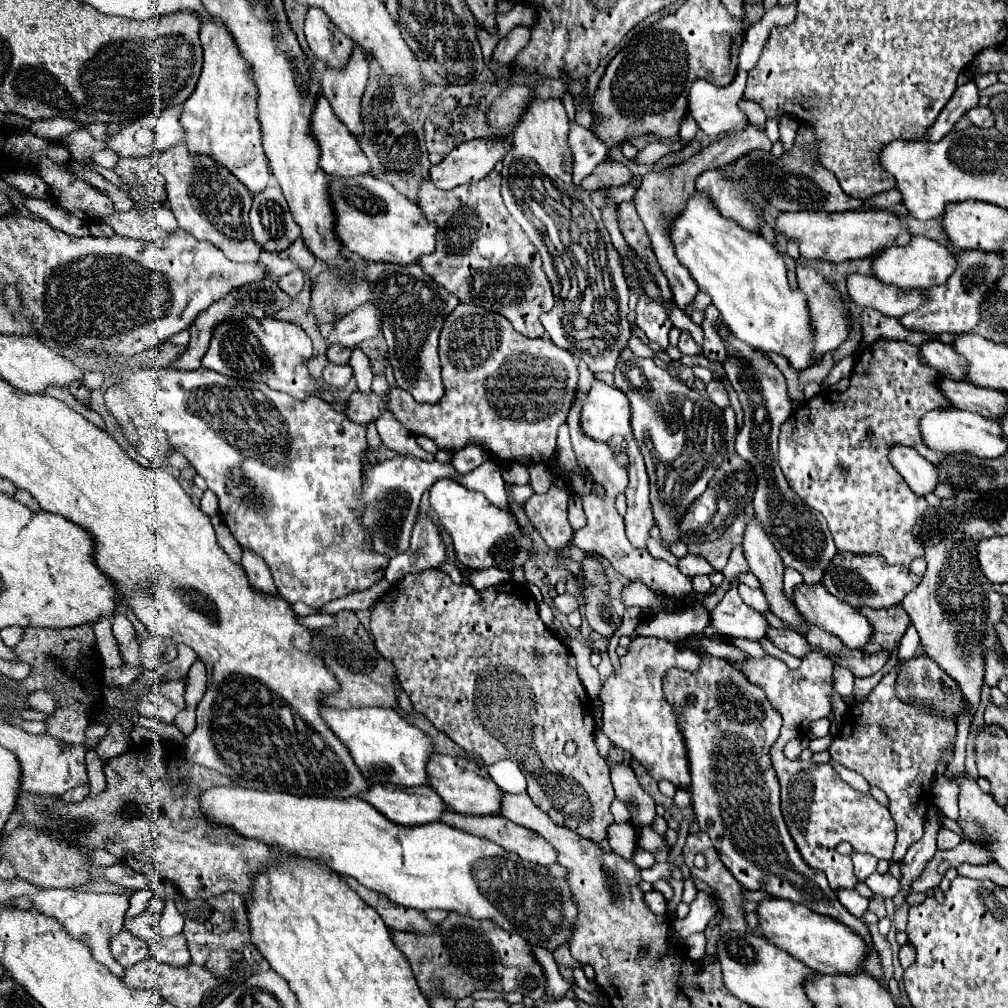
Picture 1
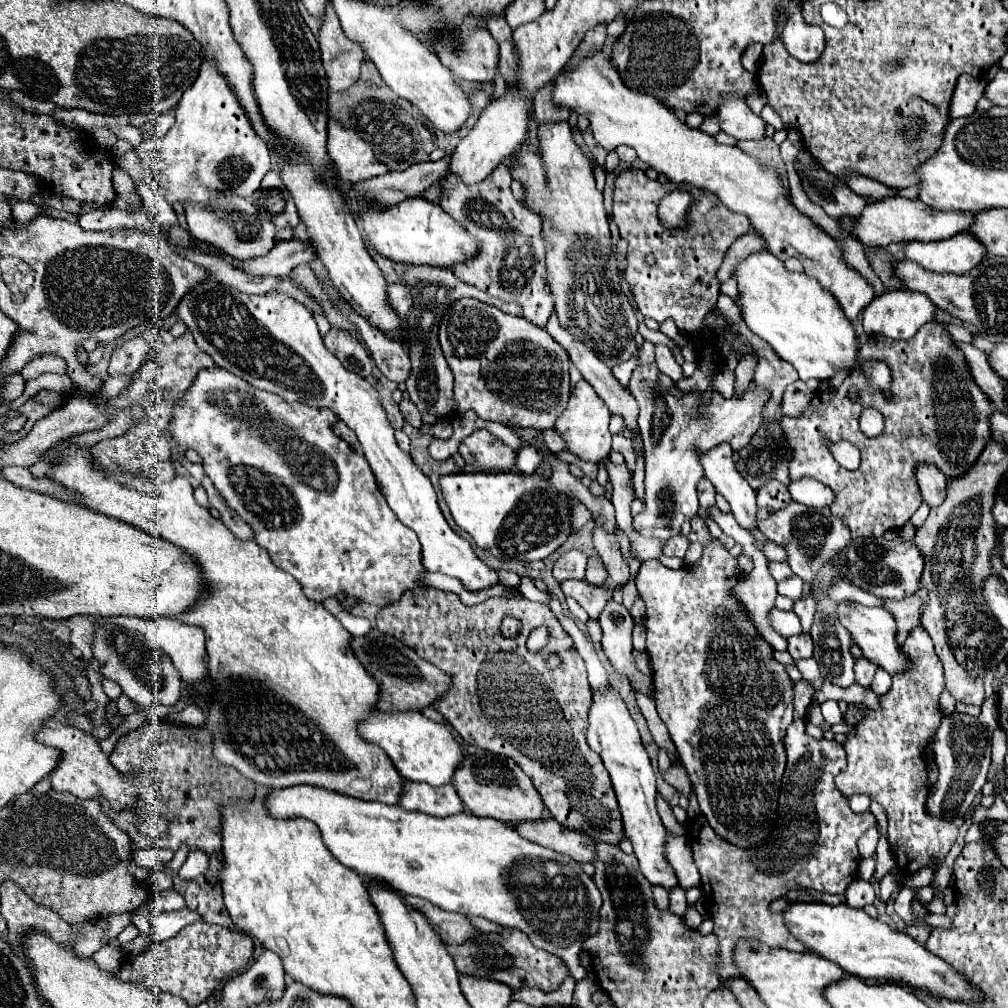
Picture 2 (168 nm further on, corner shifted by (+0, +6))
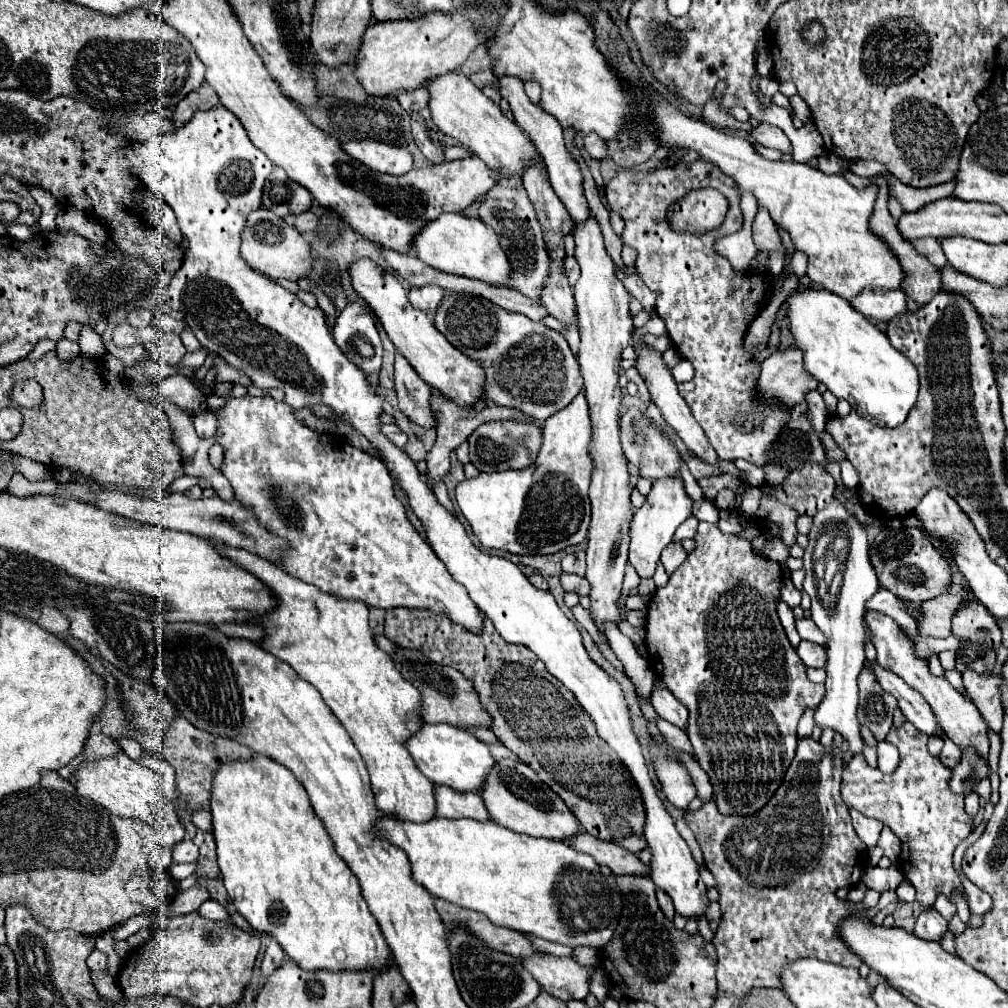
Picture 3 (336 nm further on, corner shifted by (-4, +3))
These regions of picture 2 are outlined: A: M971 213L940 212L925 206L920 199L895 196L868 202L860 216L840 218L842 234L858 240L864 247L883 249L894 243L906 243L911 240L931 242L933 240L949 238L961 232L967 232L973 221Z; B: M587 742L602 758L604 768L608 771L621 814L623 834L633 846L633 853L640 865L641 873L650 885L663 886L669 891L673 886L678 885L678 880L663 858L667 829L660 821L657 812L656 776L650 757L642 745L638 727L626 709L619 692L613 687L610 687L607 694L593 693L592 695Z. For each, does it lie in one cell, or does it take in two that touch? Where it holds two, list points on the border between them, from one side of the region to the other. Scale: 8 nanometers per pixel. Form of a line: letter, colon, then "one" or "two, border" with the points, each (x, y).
A: one
B: one

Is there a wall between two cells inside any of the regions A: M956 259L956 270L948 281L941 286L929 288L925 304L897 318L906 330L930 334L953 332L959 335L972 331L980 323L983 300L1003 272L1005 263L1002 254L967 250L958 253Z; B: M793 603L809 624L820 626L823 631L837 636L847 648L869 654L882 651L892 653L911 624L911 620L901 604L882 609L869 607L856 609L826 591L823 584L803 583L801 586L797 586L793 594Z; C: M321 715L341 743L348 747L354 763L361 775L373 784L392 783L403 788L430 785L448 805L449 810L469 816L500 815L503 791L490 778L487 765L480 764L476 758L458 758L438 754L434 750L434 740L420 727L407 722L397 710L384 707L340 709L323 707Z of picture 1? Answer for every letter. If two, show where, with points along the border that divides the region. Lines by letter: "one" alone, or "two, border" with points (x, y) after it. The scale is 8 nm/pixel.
A: one
B: two, border (860, 609), (874, 629), (873, 635), (863, 647), (863, 650)
C: two, border (437, 753), (426, 765), (429, 784)

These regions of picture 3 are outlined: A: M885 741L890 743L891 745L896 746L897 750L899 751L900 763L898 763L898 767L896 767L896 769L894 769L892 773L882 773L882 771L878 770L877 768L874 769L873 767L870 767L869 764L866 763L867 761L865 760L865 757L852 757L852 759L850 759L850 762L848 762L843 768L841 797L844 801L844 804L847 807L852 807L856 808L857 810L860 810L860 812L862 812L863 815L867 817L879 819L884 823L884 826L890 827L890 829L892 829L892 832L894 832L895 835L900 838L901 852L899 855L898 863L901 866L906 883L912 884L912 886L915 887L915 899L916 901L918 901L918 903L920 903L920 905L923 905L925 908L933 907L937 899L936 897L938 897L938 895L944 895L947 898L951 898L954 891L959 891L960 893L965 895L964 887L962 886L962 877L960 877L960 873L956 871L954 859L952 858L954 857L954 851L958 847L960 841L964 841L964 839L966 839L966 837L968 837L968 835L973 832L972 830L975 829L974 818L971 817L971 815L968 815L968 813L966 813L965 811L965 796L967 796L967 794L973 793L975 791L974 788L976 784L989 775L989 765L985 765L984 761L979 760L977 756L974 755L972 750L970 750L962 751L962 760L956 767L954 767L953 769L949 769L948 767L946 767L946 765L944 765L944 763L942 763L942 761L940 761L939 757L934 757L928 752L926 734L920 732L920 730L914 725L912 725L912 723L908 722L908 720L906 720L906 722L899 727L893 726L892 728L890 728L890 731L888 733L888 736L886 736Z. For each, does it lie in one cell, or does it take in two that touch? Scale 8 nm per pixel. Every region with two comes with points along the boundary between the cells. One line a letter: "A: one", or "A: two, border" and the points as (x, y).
A: two, border (952, 769), (948, 785), (954, 793), (961, 793), (964, 796)

